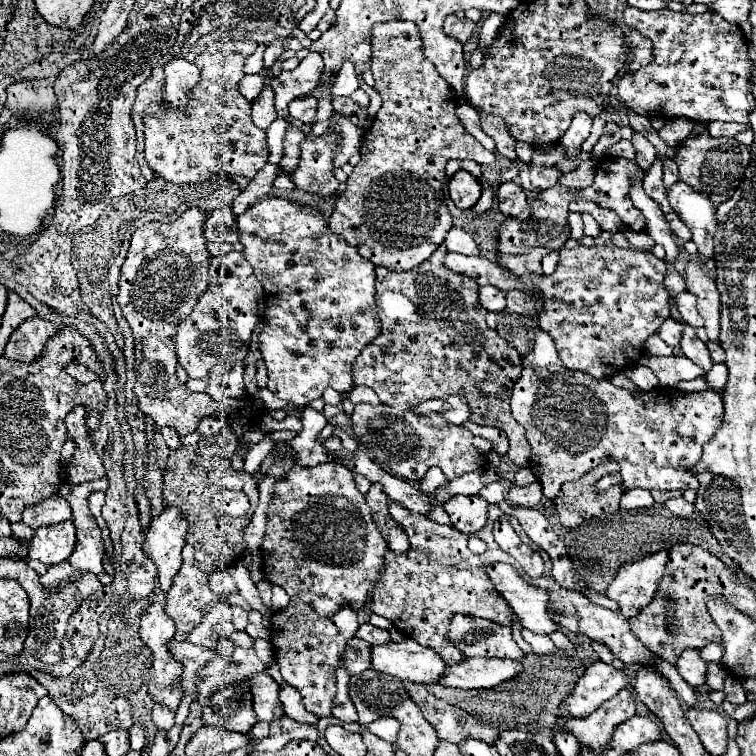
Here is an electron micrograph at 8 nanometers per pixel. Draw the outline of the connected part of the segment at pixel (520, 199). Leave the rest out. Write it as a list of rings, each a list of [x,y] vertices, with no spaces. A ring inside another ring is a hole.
[[[502,182],[496,190],[496,200],[498,200],[498,208],[504,216],[510,216],[516,220],[532,218],[526,192],[516,182]]]

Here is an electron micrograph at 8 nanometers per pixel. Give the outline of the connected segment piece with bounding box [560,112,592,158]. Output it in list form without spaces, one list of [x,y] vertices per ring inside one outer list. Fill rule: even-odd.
[[[578,112],[566,130],[566,134],[560,138],[560,144],[566,148],[566,158],[576,158],[580,154],[580,144],[590,136],[592,118],[584,112]]]

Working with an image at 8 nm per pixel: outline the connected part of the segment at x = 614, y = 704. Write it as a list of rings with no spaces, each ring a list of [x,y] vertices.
[[[624,688],[614,698],[606,700],[598,710],[594,710],[586,720],[570,720],[568,730],[578,738],[578,742],[586,742],[592,750],[602,752],[610,742],[614,728],[634,714],[634,696],[628,688]]]

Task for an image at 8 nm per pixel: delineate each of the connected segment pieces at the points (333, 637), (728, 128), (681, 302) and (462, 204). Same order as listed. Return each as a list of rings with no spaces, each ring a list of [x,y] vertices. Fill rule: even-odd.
[[[290,600],[286,608],[276,610],[270,618],[270,642],[274,660],[286,684],[302,694],[302,704],[316,716],[330,716],[332,700],[336,696],[336,666],[342,662],[342,652],[354,632],[358,630],[358,614],[352,608],[342,608],[334,616],[318,616],[310,604]]]
[[[710,122],[708,124],[708,132],[714,138],[720,138],[720,136],[736,136],[738,132],[742,132],[746,128],[748,126],[744,126],[744,124],[728,124],[728,122]]]
[[[680,292],[680,294],[676,294],[676,306],[678,306],[682,318],[684,318],[690,326],[694,326],[694,328],[704,326],[704,320],[702,320],[700,314],[696,312],[696,296],[694,296],[694,294],[690,294],[690,292]]]
[[[460,170],[450,178],[448,194],[450,194],[450,200],[458,208],[470,208],[470,206],[474,206],[478,202],[480,194],[482,194],[482,186],[472,174]]]

